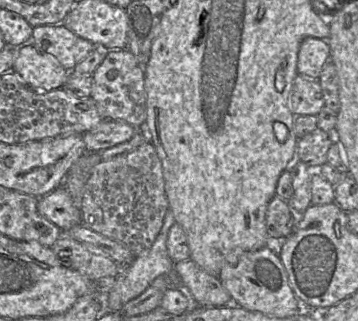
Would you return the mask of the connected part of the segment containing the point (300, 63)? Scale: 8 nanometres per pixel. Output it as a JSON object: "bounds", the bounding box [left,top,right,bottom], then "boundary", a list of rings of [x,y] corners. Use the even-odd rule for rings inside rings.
{"bounds":[297,37,330,79],"boundary":[[[307,37],[298,51],[297,72],[310,79],[318,79],[324,65],[330,60],[327,40]]]}

